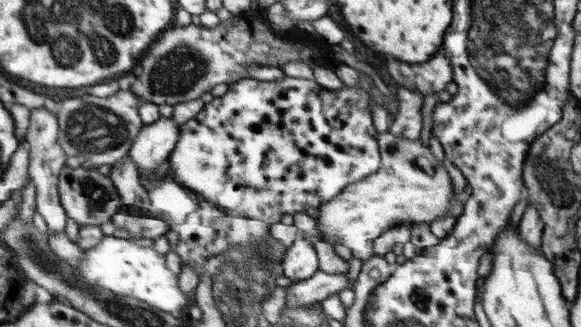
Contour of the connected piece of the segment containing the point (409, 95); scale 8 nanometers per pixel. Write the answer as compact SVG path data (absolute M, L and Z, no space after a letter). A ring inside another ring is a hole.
M396 86L395 94L398 110L390 121L388 131L404 139L418 139L420 127L422 127L420 106L424 95L402 88L402 86Z

